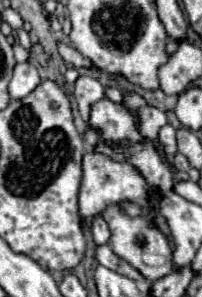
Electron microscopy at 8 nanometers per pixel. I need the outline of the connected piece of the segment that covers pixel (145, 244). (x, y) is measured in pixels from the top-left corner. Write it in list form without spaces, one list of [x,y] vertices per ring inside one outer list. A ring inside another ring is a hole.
[[[110,205],[110,207],[104,211],[104,221],[110,225],[112,237],[110,237],[110,243],[108,243],[108,245],[112,247],[112,251],[114,251],[120,259],[124,259],[124,261],[128,261],[132,267],[136,267],[148,281],[162,279],[164,275],[168,275],[168,273],[172,271],[172,247],[170,247],[166,235],[164,235],[162,231],[158,231],[156,227],[150,227],[144,217],[134,217],[134,219],[132,219],[132,217],[124,215],[118,205]],[[142,253],[158,253],[158,255],[166,257],[166,263],[164,263],[162,267],[148,267],[148,265],[144,265],[144,261],[142,261]]]

